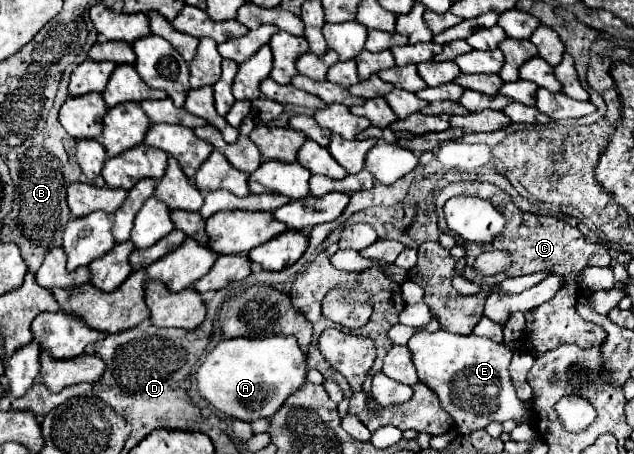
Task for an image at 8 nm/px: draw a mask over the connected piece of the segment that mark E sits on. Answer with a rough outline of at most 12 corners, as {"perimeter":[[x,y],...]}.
{"perimeter":[[421,330],[419,382],[459,434],[527,422],[507,370],[513,350]]}

